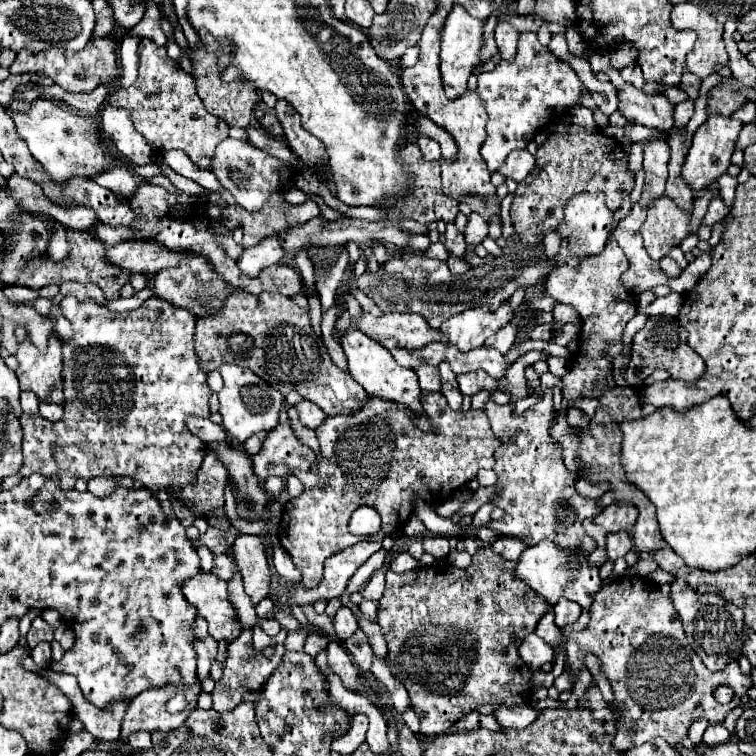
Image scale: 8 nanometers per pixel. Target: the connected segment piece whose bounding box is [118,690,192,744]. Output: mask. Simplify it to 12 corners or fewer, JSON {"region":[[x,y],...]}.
{"region":[[168,690],[138,694],[120,728],[120,744],[134,732],[172,732],[184,714],[168,714]]}

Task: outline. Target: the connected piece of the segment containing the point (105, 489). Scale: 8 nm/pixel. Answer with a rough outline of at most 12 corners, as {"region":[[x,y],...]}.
{"region":[[100,476],[88,482],[88,490],[106,496],[118,488],[116,476]]}

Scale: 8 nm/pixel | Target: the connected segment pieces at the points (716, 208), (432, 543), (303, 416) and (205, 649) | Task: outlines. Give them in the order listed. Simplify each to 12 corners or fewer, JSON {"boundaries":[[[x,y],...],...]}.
{"boundaries":[[[714,198],[702,224],[714,226],[724,220],[728,208],[722,198]],[[446,536],[422,540],[424,552],[444,560],[450,552]],[[308,400],[298,402],[300,422],[314,430],[324,422],[324,414]],[[196,640],[198,678],[206,680],[216,656],[216,642]]]}

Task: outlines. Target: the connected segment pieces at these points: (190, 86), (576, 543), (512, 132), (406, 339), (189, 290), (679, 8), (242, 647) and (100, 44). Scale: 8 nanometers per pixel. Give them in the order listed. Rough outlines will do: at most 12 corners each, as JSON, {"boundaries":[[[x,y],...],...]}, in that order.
{"boundaries":[[[144,38],[138,78],[110,106],[130,112],[154,152],[210,170],[228,124],[196,82]],[[550,388],[522,416],[486,402],[506,512],[498,534],[590,554],[582,498],[550,438]],[[520,32],[518,54],[478,74],[488,110],[480,154],[496,172],[552,112],[590,94]],[[360,314],[356,328],[400,348],[444,342],[420,314]],[[182,256],[158,272],[154,296],[212,314],[228,296],[226,282],[204,258]],[[676,4],[672,26],[698,34],[686,56],[698,78],[726,64],[722,24],[696,4]],[[244,630],[228,644],[224,676],[212,692],[214,710],[230,712],[260,690],[280,664],[252,648]],[[116,42],[80,52],[22,52],[10,74],[38,74],[68,92],[92,92],[118,76]]]}

